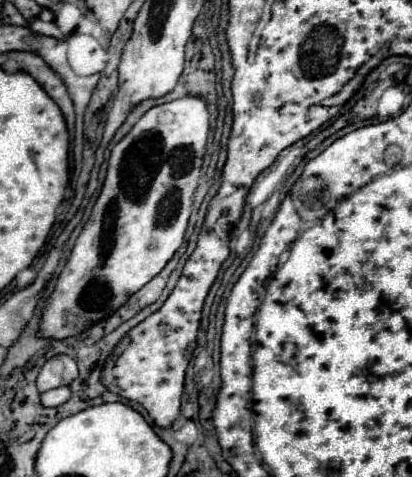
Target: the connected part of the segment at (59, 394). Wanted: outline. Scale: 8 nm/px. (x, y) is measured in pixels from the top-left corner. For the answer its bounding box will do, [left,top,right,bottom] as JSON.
[41,385,71,407]

